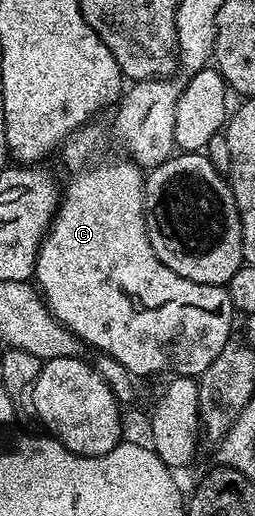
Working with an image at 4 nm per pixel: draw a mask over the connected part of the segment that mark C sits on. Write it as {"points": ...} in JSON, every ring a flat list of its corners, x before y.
{"points":[[83,133,73,140,67,141,61,147,60,155,70,166,82,166,70,178,70,183,65,183,60,194,58,210,54,214,54,221,46,231,46,238,42,247,38,249,38,259,34,265,33,281,45,300,47,308,57,322,70,329,79,340,87,347,95,346,95,351,115,358,124,368,128,368,131,375,138,374,166,374,165,376,197,376,220,356,226,342,231,341,230,329,234,326,236,311,232,304,232,296,226,286,213,286,212,284,196,284,196,280,184,280,184,276,176,276,172,268,168,268,158,257,146,235,146,192,144,189,144,170,137,162,129,157,110,158,105,152,98,150,98,142,92,135]]}

